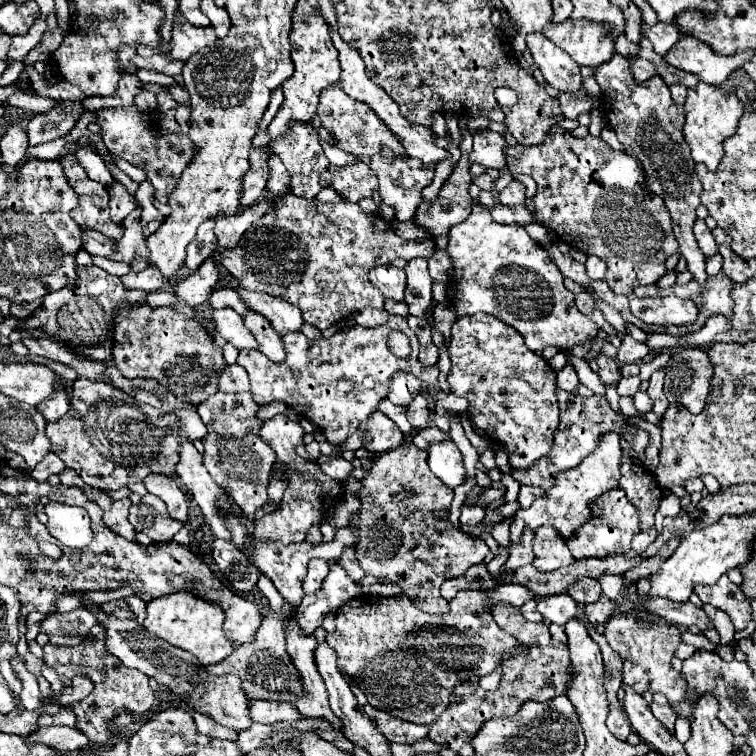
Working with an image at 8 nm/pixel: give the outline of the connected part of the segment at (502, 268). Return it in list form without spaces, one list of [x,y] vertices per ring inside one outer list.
[[[473,204],[469,218],[455,224],[455,228],[451,228],[447,254],[451,256],[453,268],[455,268],[453,284],[457,292],[455,292],[453,304],[455,304],[457,316],[465,316],[465,314],[471,316],[477,312],[491,314],[503,320],[505,324],[509,324],[511,328],[515,328],[525,338],[527,348],[533,352],[543,352],[549,344],[565,350],[597,334],[599,326],[577,310],[573,294],[565,288],[563,274],[559,272],[559,268],[555,268],[553,260],[547,256],[547,250],[537,246],[537,242],[529,238],[523,226],[497,224],[493,222],[491,212],[485,206]]]

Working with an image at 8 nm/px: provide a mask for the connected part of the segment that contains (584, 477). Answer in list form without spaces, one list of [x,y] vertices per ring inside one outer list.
[[[607,434],[601,436],[601,444],[583,460],[583,464],[575,466],[573,470],[567,470],[563,474],[557,476],[557,484],[545,492],[543,498],[537,498],[529,508],[521,508],[515,512],[515,518],[509,526],[509,536],[511,536],[511,544],[517,542],[525,528],[537,530],[539,526],[547,526],[547,528],[555,528],[563,540],[571,540],[571,536],[575,534],[577,528],[581,528],[593,512],[593,502],[603,494],[609,492],[613,488],[617,488],[619,482],[619,464],[621,464],[621,446],[619,446],[619,436],[617,434]]]

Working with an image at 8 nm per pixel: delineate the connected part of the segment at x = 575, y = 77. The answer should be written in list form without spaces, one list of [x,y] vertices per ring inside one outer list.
[[[529,34],[527,46],[549,86],[559,92],[577,92],[581,88],[579,66],[567,52],[551,44],[543,34]]]

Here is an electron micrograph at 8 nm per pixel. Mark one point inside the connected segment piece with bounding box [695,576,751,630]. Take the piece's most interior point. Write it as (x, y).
(724, 594)

